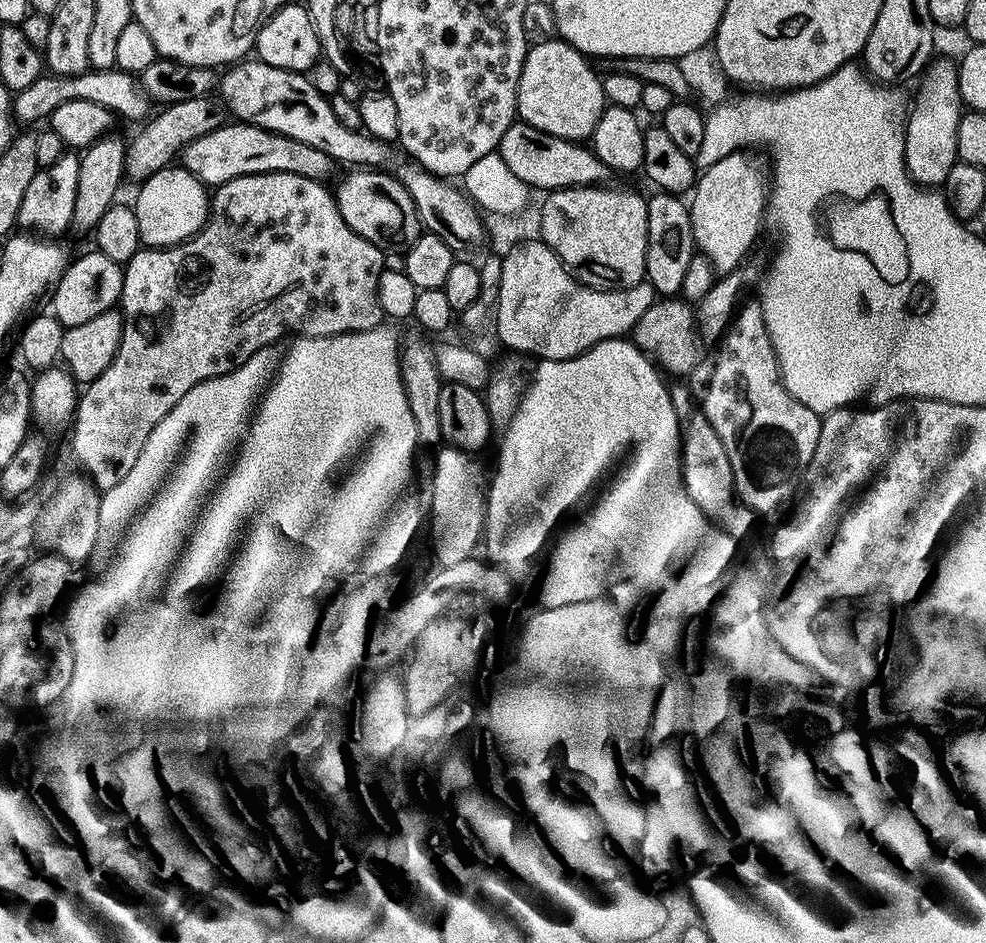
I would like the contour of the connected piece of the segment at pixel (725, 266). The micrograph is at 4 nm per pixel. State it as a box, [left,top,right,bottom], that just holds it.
[690,151,769,277]

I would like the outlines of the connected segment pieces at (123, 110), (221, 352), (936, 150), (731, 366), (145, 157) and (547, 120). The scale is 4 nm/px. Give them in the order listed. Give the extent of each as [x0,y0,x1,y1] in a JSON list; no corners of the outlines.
[[12,70,154,124],[71,172,386,490],[904,59,962,190],[692,299,821,514],[124,97,228,184],[516,38,606,142]]

